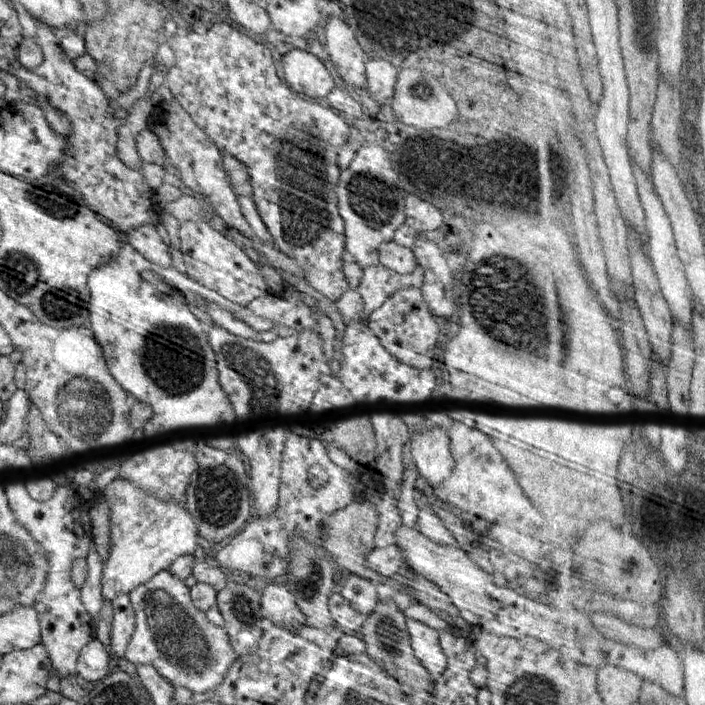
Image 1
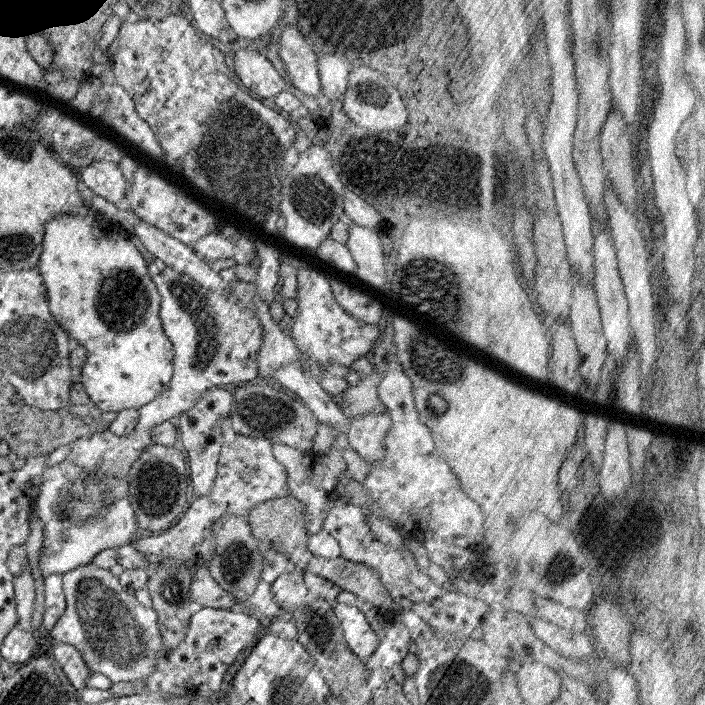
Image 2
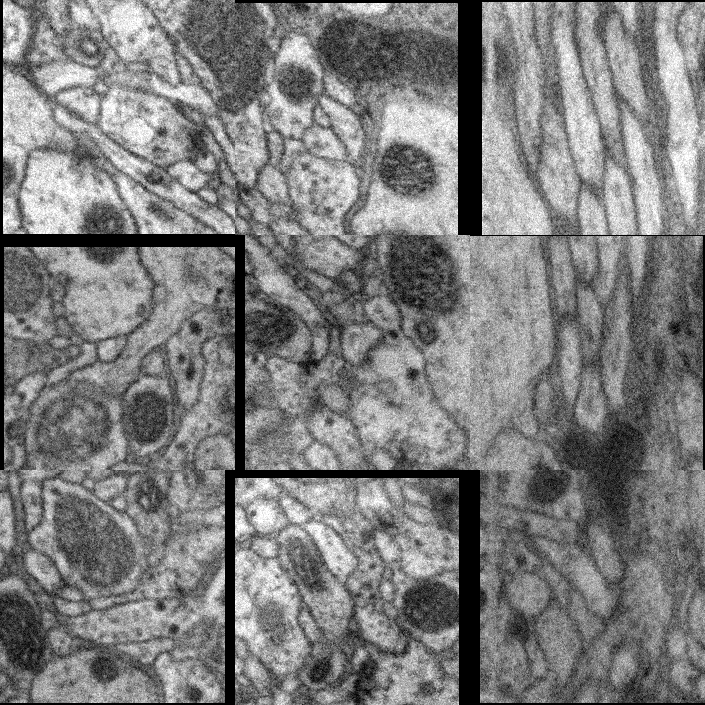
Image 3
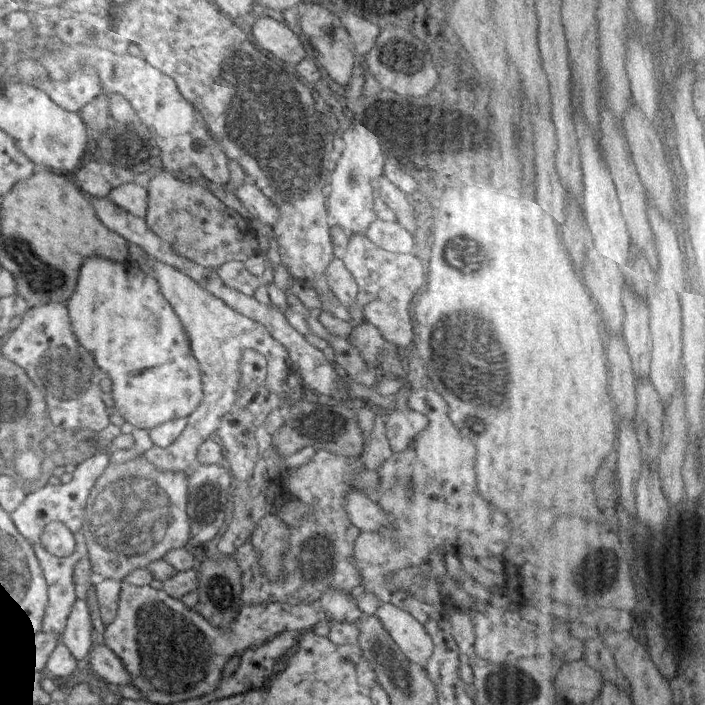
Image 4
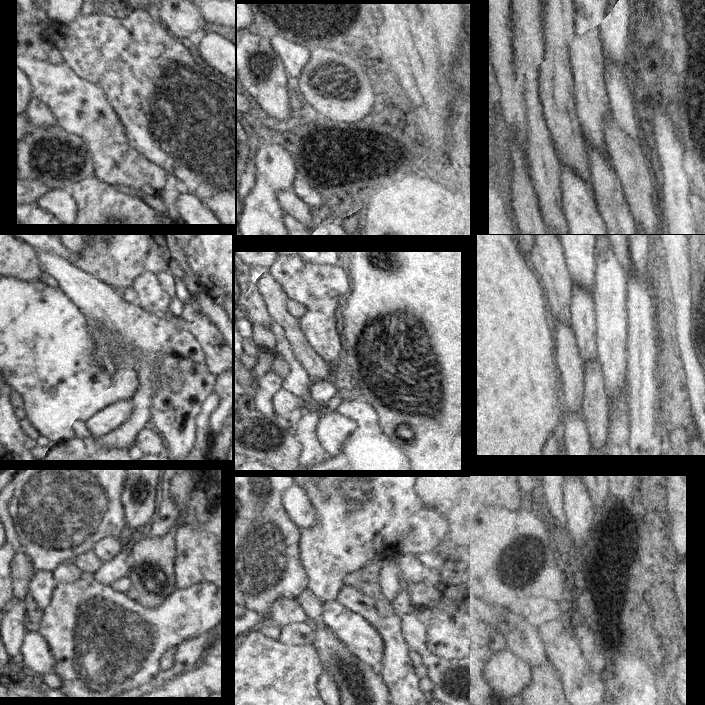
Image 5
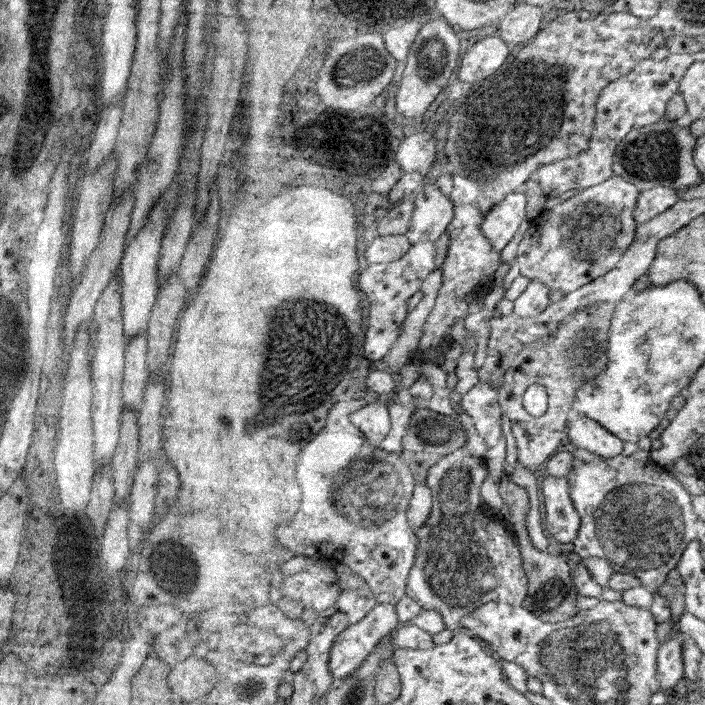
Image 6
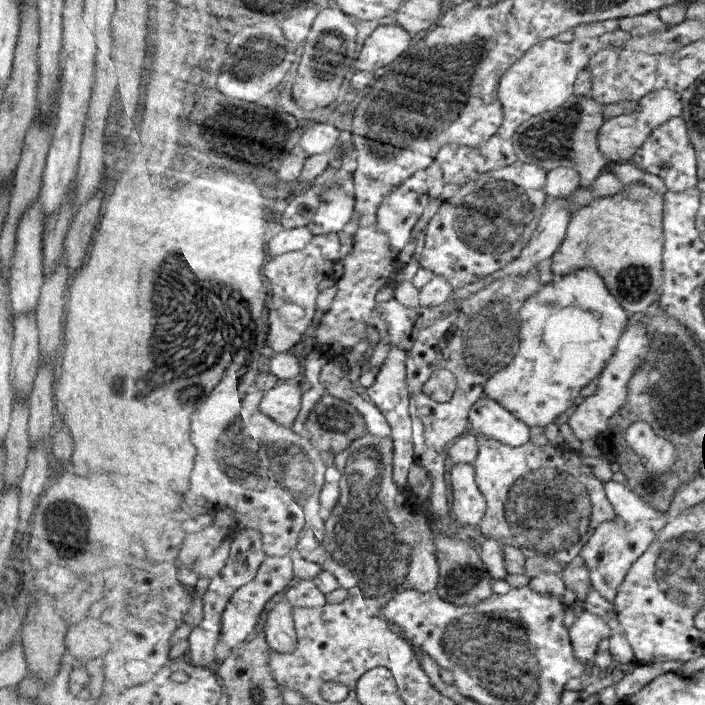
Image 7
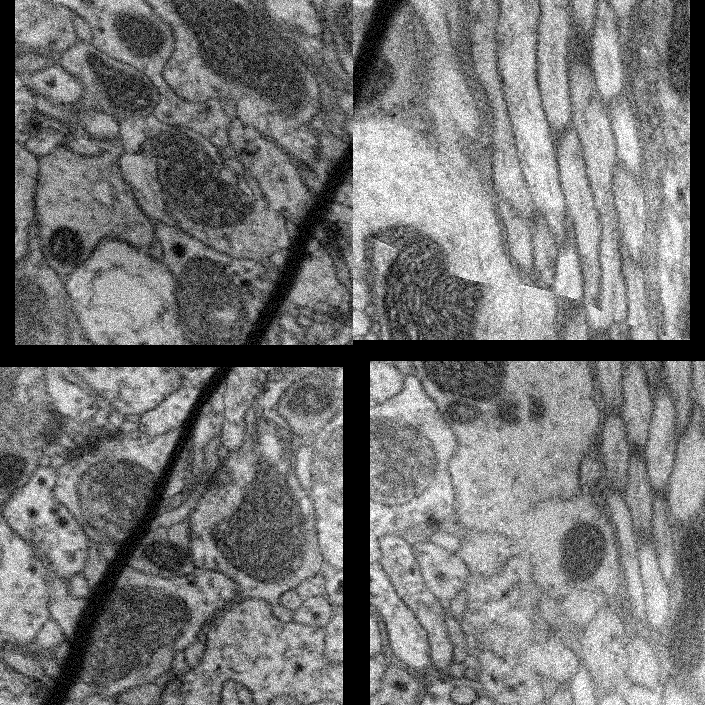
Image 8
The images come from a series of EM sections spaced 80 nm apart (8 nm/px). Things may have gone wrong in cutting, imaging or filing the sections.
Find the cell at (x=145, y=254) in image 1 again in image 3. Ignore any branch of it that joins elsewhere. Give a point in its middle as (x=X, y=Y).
(x=85, y=102)

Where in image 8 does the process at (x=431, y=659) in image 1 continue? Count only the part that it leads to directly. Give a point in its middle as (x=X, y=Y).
(x=409, y=642)

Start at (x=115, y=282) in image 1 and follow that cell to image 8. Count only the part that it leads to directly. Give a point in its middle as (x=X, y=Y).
(x=124, y=299)

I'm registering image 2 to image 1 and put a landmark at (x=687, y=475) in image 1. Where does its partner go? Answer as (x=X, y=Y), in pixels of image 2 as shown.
(x=628, y=485)

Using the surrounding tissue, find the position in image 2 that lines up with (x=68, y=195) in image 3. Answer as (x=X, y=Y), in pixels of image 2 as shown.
(x=89, y=272)

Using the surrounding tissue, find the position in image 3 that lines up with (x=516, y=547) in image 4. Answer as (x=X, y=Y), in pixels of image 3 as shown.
(x=465, y=457)

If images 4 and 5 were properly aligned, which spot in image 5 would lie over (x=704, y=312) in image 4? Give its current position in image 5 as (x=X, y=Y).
(x=647, y=279)

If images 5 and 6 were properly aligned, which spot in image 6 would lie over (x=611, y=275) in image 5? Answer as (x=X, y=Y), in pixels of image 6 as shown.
(x=110, y=304)

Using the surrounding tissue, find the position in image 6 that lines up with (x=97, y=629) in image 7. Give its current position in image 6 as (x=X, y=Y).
(x=201, y=667)

